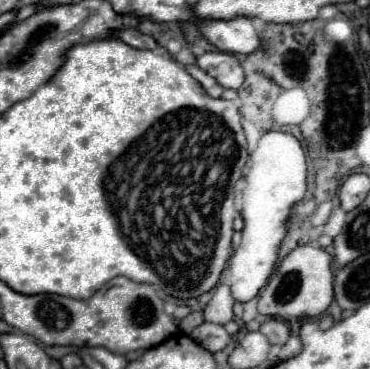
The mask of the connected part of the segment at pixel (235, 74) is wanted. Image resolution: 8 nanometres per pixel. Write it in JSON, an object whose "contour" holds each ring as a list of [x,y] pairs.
{"contour":[[[223,51],[203,53],[197,57],[195,65],[205,73],[209,73],[211,77],[215,77],[227,89],[239,89],[245,79],[237,57],[231,53],[223,53]]]}

